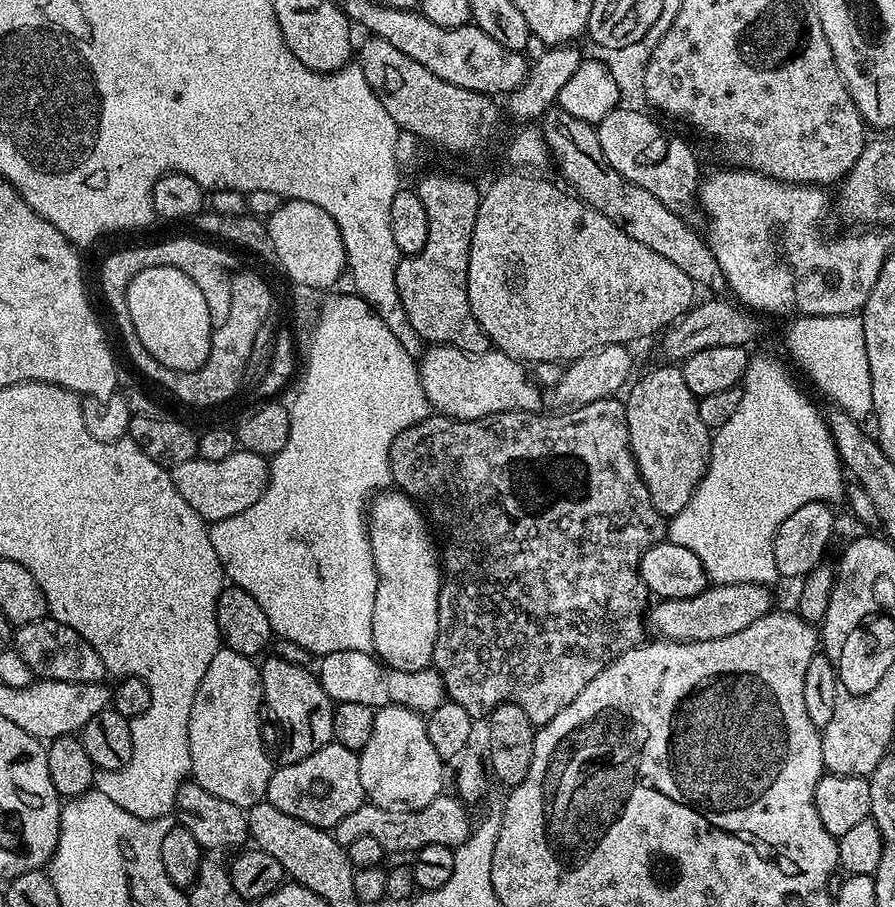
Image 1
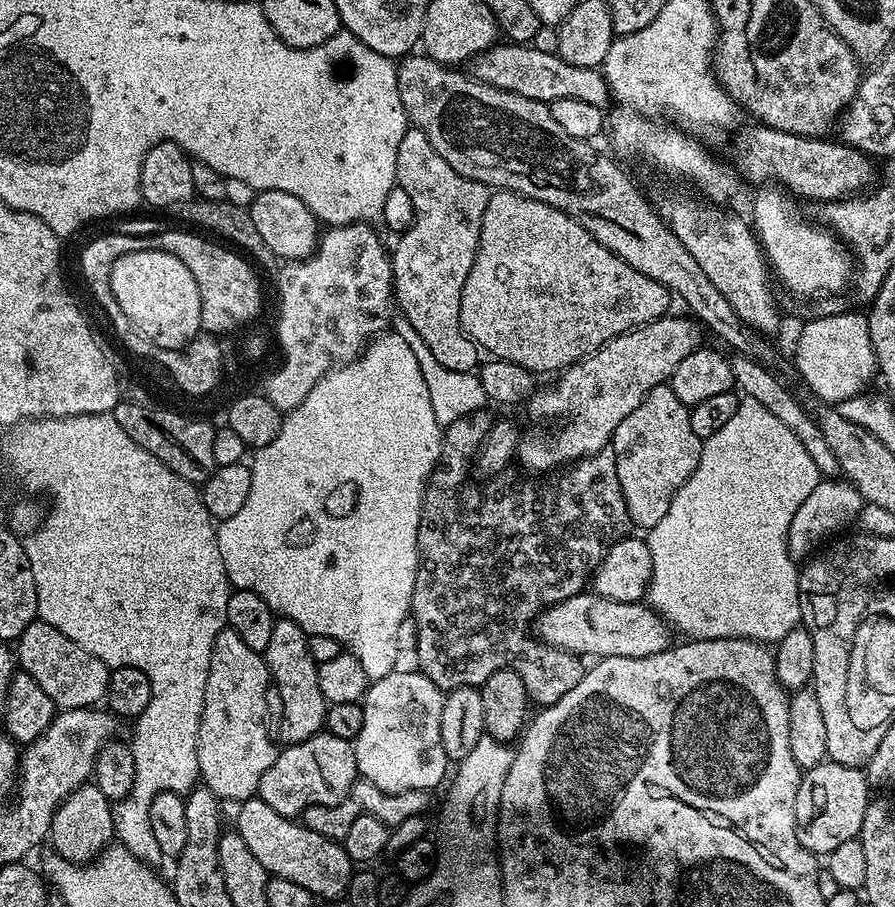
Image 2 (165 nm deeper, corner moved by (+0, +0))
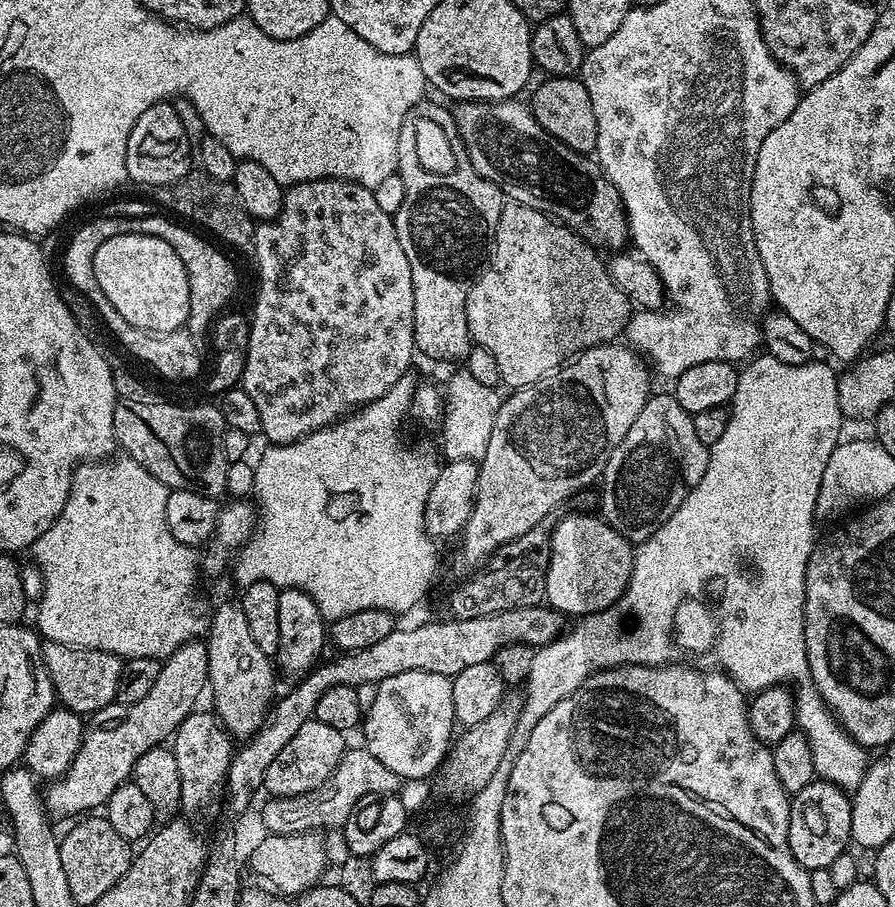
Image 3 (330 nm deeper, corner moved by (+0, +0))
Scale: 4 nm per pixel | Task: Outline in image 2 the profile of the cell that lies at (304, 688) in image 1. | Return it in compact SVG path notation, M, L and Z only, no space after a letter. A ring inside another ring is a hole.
M277 618L274 622L274 630L270 630L270 643L266 645L266 650L264 651L264 653L262 653L264 660L268 663L268 675L270 677L271 683L274 685L275 695L276 692L278 695L280 695L280 736L278 732L278 740L279 743L284 746L287 746L289 744L297 744L298 742L302 742L306 738L318 735L318 733L320 733L324 728L324 719L326 718L326 714L328 713L329 703L324 699L322 689L318 687L316 663L314 662L314 658L310 658L310 650L308 649L308 637L308 633L301 630L301 628L298 626L298 622L294 622L293 620L286 620L283 618Z

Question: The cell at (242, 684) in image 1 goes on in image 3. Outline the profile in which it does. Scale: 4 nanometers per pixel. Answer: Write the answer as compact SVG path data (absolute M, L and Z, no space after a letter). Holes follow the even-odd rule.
M239 599L224 600L217 608L213 607L208 621L206 633L208 645L208 688L212 692L212 704L216 717L224 724L228 735L240 742L247 742L263 728L270 715L272 696L272 664L273 661L262 654L262 649L255 644L250 635L250 625L246 622L246 613L242 611Z

